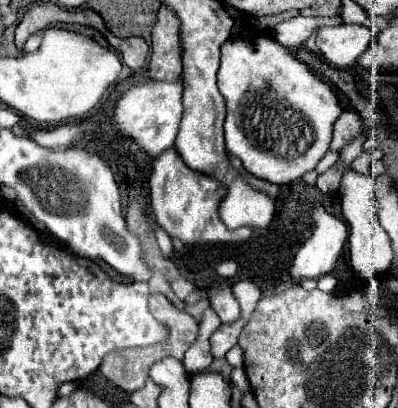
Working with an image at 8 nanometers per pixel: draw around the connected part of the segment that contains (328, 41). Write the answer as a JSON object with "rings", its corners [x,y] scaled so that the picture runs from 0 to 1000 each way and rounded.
{"rings":[[[852,59],[812,64],[796,74],[796,113],[817,147],[847,167],[872,167],[897,157],[897,142],[927,118],[952,69],[927,69],[912,59]]]}

